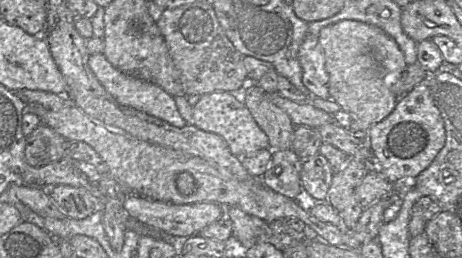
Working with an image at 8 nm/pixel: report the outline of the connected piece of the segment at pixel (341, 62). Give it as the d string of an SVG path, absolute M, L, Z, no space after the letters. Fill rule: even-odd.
M341 20L323 27L318 35L325 58L325 69L328 73L328 90L330 99L336 102L341 110L355 115L363 124L362 134L354 134L361 138L361 154L351 158L359 158L373 164L369 129L372 125L389 116L402 95L402 74L406 69L403 52L393 37L378 26L356 20Z

